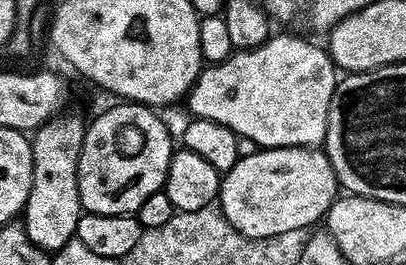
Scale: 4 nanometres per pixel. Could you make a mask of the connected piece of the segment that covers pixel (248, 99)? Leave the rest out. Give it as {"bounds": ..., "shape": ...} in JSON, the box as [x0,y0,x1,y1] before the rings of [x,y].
{"bounds":[185,35,337,149],"shape":[[[273,35],[263,45],[259,45],[255,49],[240,49],[232,52],[230,57],[225,58],[221,62],[208,64],[203,72],[195,81],[190,93],[185,98],[185,105],[191,108],[190,116],[200,121],[216,121],[225,127],[229,127],[232,131],[239,134],[245,139],[253,139],[253,143],[259,149],[280,149],[281,147],[319,147],[326,142],[327,139],[327,120],[329,119],[329,107],[331,100],[335,94],[335,86],[337,84],[337,66],[331,59],[331,54],[327,52],[322,44],[314,45],[311,41],[306,41],[303,37],[279,37]]]}

